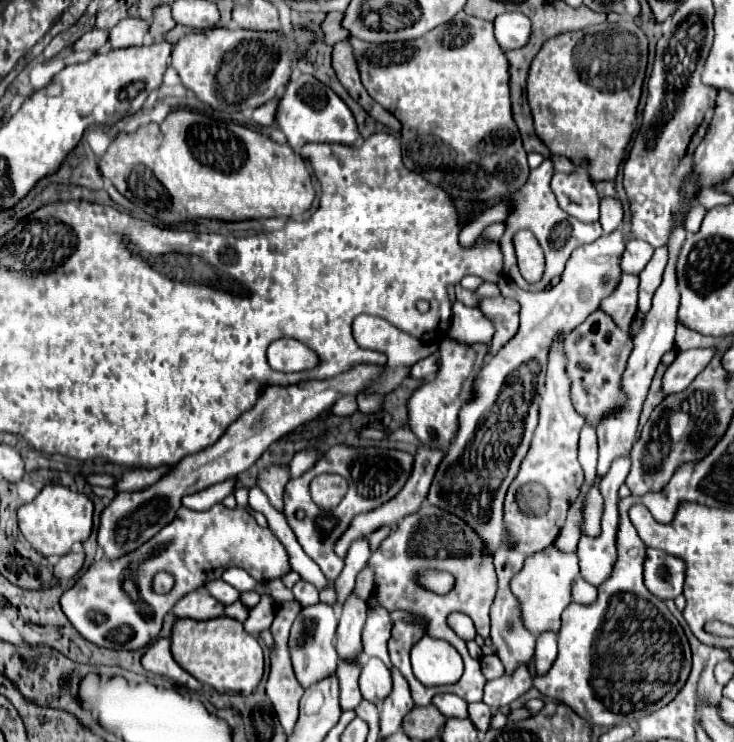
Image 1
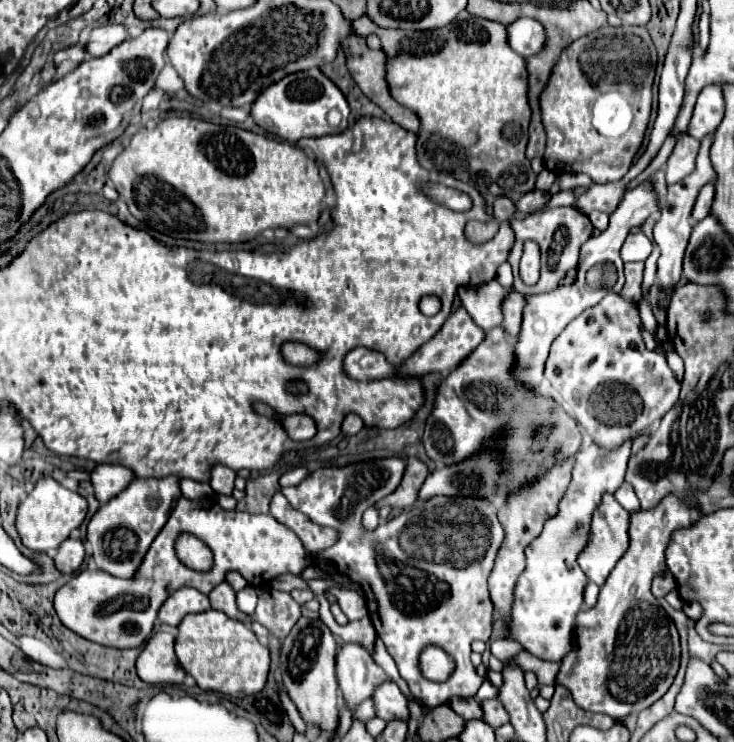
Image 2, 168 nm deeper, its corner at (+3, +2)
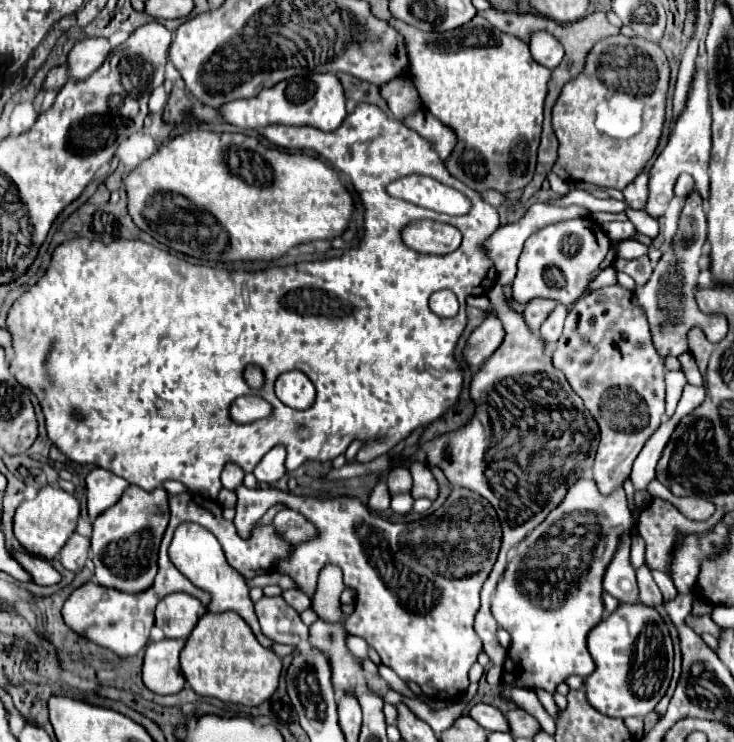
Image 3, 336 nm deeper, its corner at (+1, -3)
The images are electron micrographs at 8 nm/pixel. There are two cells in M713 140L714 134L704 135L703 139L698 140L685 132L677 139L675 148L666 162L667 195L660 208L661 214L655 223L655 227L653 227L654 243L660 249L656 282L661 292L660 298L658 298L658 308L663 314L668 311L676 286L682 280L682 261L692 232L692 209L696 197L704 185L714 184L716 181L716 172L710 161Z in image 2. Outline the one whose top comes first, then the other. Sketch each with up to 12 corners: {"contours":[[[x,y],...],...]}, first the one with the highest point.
{"contours":[[[683,133],[666,162],[667,184],[693,170],[700,140]],[[714,134],[700,139],[693,170],[668,184],[653,227],[658,308],[682,280],[701,188],[714,184]]]}

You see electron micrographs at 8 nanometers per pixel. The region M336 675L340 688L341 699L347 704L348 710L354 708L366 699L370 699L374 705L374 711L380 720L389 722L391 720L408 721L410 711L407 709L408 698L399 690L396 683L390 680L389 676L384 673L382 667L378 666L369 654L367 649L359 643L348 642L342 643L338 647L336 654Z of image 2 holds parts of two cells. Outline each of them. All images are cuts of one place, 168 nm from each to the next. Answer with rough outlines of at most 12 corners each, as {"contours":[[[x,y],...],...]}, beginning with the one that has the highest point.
{"contours":[[[342,643],[336,654],[348,710],[390,680],[367,649]],[[392,680],[371,696],[380,720],[408,721],[408,698]]]}

